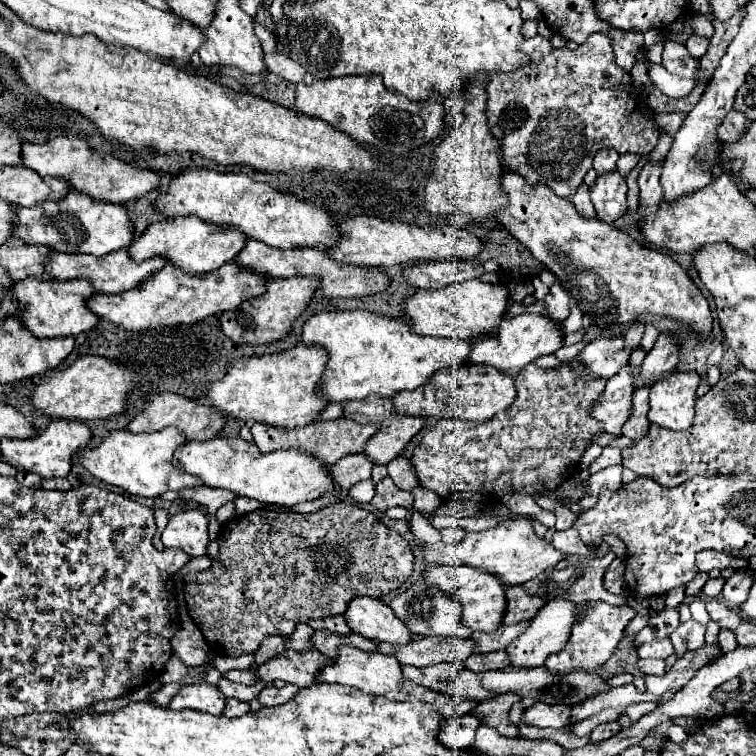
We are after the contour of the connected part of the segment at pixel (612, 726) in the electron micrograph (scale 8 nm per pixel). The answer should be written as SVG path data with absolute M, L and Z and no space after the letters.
M613 721L613 723L603 723L603 725L597 725L591 733L591 741L605 741L609 737L613 737L615 733L619 733L623 729L623 725L619 721Z

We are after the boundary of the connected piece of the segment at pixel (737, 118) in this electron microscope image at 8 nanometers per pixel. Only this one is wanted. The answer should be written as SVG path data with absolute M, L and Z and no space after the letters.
M731 111L725 121L719 125L719 139L725 143L733 143L747 131L747 119L739 111Z

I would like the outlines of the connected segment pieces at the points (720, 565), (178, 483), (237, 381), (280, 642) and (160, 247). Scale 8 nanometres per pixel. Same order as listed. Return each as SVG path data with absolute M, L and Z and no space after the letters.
M703 550L696 555L696 566L701 572L710 572L711 569L725 569L731 567L735 557L727 553L717 553L717 551Z
M165 427L161 431L147 433L147 435L143 433L135 435L135 433L129 433L127 429L121 429L121 431L113 431L99 447L83 449L79 455L79 461L97 479L109 485L121 487L129 495L155 499L167 491L181 491L187 487L203 485L199 477L185 473L173 457L175 449L181 449L185 443L187 443L187 437L183 437L183 433L175 427Z
M297 345L283 353L263 357L243 357L235 361L227 375L215 385L209 385L207 399L227 417L241 421L261 421L273 427L303 427L313 423L327 407L327 399L317 395L323 371L327 365L327 351L319 345Z
M279 635L277 637L267 637L263 641L263 645L259 647L259 651L255 653L255 665L263 665L271 657L277 657L279 653L283 653L285 641L287 641L287 637L279 637Z
M185 215L185 217L165 219L165 221L157 221L149 225L147 231L141 235L141 239L135 239L129 245L129 251L135 261L161 255L169 263L181 267L183 271L187 269L187 273L197 275L197 273L215 271L217 267L231 263L241 253L245 243L247 243L247 237L237 227L217 227L213 223L201 221L195 215Z

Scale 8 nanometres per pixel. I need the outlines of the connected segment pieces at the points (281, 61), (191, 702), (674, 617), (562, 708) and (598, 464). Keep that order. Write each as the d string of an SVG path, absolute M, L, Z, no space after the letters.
M265 53L263 61L271 73L275 73L291 83L313 83L313 77L295 59L289 59L279 53Z
M199 683L199 685L187 685L181 687L177 695L169 701L169 709L183 711L183 709L195 709L209 715L221 715L225 707L225 697L219 693L215 685Z
M665 607L663 611L655 613L647 627L639 631L637 635L637 643L645 643L645 641L653 641L653 639L665 639L669 637L675 629L679 627L679 611Z
M535 703L525 709L523 721L535 727L551 727L563 729L571 725L571 711L567 705L549 705L549 703Z
M605 447L603 453L601 453L601 457L595 459L595 461L589 465L589 473L593 475L593 473L597 473L597 471L601 471L601 469L605 469L605 467L617 465L617 463L621 463L621 449L617 449L617 447Z

